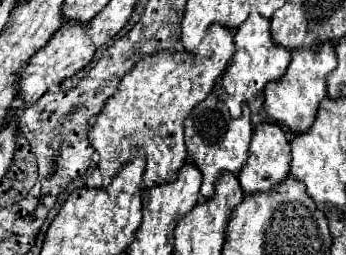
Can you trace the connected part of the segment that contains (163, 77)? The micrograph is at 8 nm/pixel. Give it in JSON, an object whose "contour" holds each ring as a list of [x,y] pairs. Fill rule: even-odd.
{"contour":[[[210,26],[206,38],[194,54],[160,52],[146,56],[138,62],[130,74],[120,82],[120,90],[98,114],[90,128],[90,144],[100,154],[98,168],[104,176],[102,186],[106,188],[120,168],[130,160],[130,150],[142,150],[146,160],[146,172],[142,188],[156,184],[168,184],[178,178],[178,170],[186,164],[187,151],[184,148],[184,120],[190,116],[214,88],[216,78],[228,68],[234,54],[234,34],[224,26]]]}

